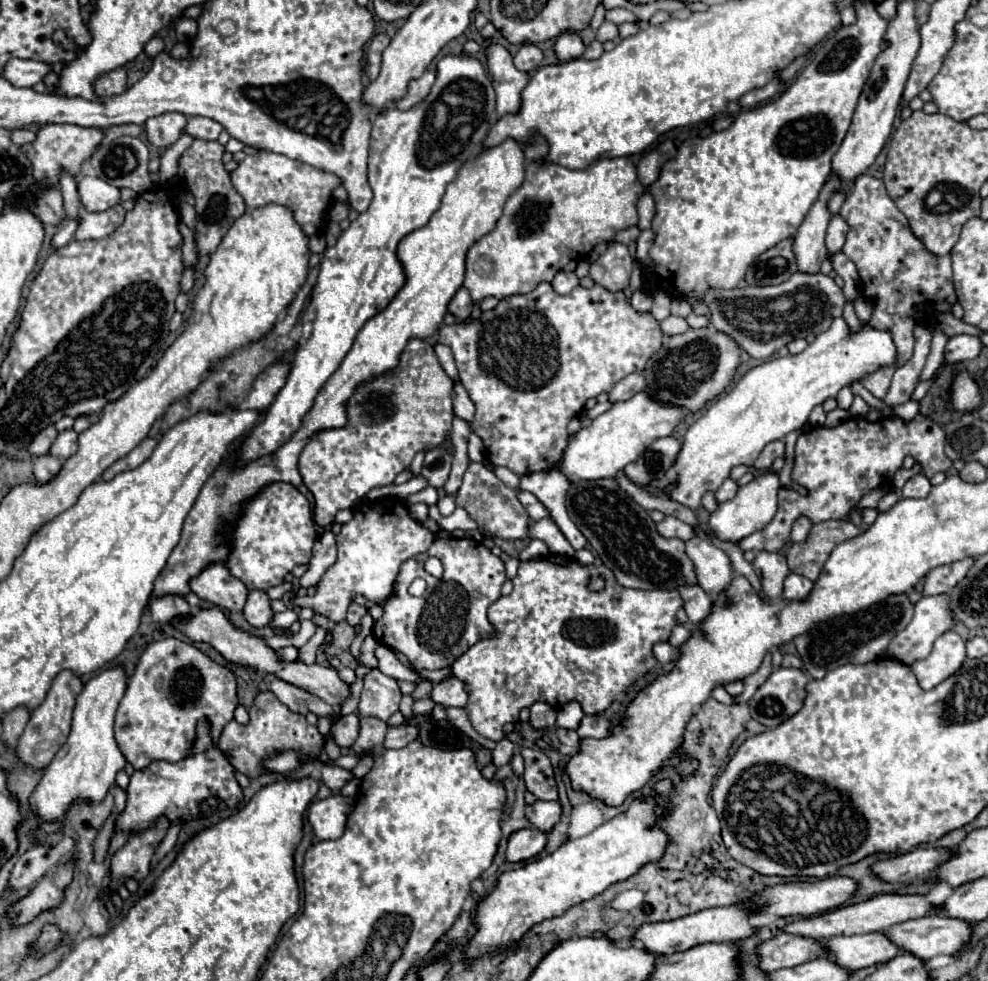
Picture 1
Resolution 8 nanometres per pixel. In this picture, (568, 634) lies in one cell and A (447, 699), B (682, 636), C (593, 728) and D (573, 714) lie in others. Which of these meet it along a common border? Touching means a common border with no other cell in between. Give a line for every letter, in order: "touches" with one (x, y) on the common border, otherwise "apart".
A: touches (466, 687)
B: touches (671, 631)
C: touches (593, 713)
D: touches (577, 702)

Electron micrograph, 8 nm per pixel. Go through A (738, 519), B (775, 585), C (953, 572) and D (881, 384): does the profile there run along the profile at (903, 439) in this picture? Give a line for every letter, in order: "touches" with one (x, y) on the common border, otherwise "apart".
A: touches (768, 522)
B: touches (768, 550)
C: apart
D: apart

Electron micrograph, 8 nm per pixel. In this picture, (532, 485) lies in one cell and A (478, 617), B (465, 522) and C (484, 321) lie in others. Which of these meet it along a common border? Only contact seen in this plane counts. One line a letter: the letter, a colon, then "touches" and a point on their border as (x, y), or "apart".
A: apart
B: apart
C: touches (538, 471)

